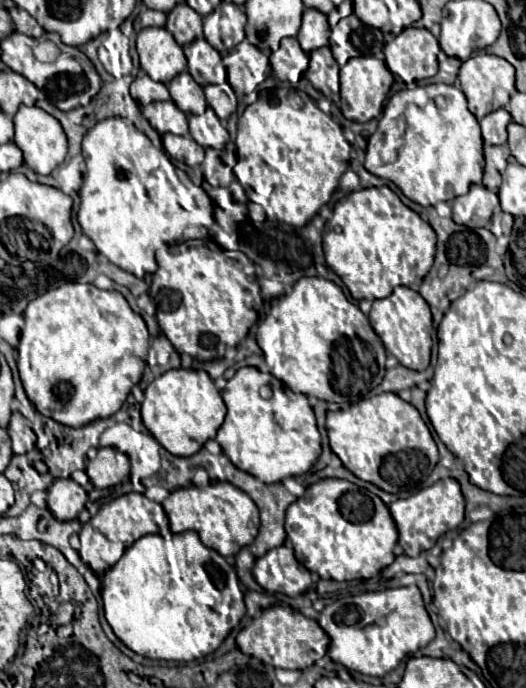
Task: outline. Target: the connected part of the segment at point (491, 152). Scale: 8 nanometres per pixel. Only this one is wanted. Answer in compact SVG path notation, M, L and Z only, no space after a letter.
M484 145L484 157L486 157L484 185L494 193L500 187L500 175L506 167L508 155L510 155L510 151L506 145Z

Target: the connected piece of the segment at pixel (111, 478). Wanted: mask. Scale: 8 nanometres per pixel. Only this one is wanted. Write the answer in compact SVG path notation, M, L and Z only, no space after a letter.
M100 447L96 457L88 461L86 473L94 487L106 489L118 485L130 473L130 461L114 447Z

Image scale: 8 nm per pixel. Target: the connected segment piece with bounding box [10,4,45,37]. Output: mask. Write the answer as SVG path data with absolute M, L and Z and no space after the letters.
M16 4L10 9L10 15L14 19L15 30L30 37L40 37L45 31L34 17L30 17L24 9L17 7Z

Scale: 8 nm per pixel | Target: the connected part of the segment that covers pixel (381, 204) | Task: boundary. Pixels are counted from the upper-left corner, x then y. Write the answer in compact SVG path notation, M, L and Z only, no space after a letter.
M386 185L358 189L340 199L332 221L342 227L342 233L324 233L326 263L344 281L356 301L384 299L396 285L420 285L432 267L436 253L434 229Z

